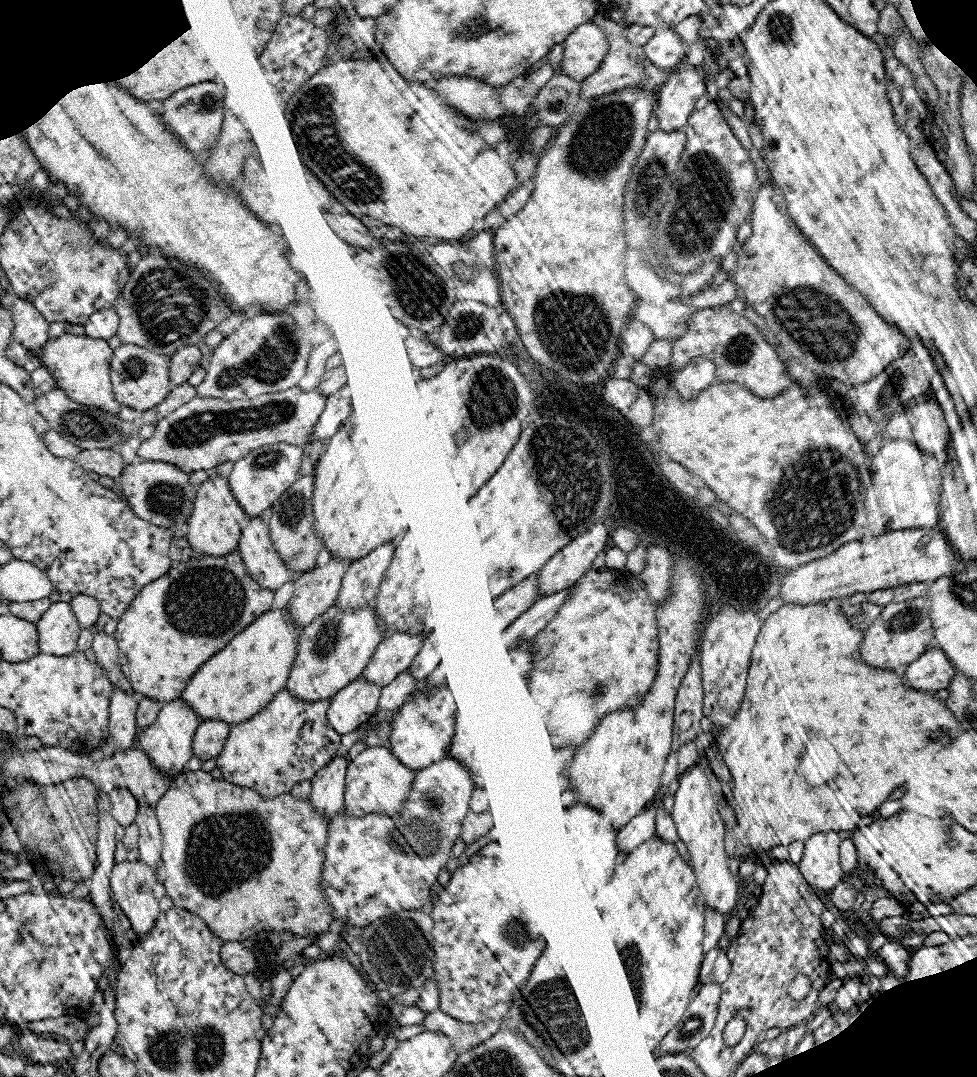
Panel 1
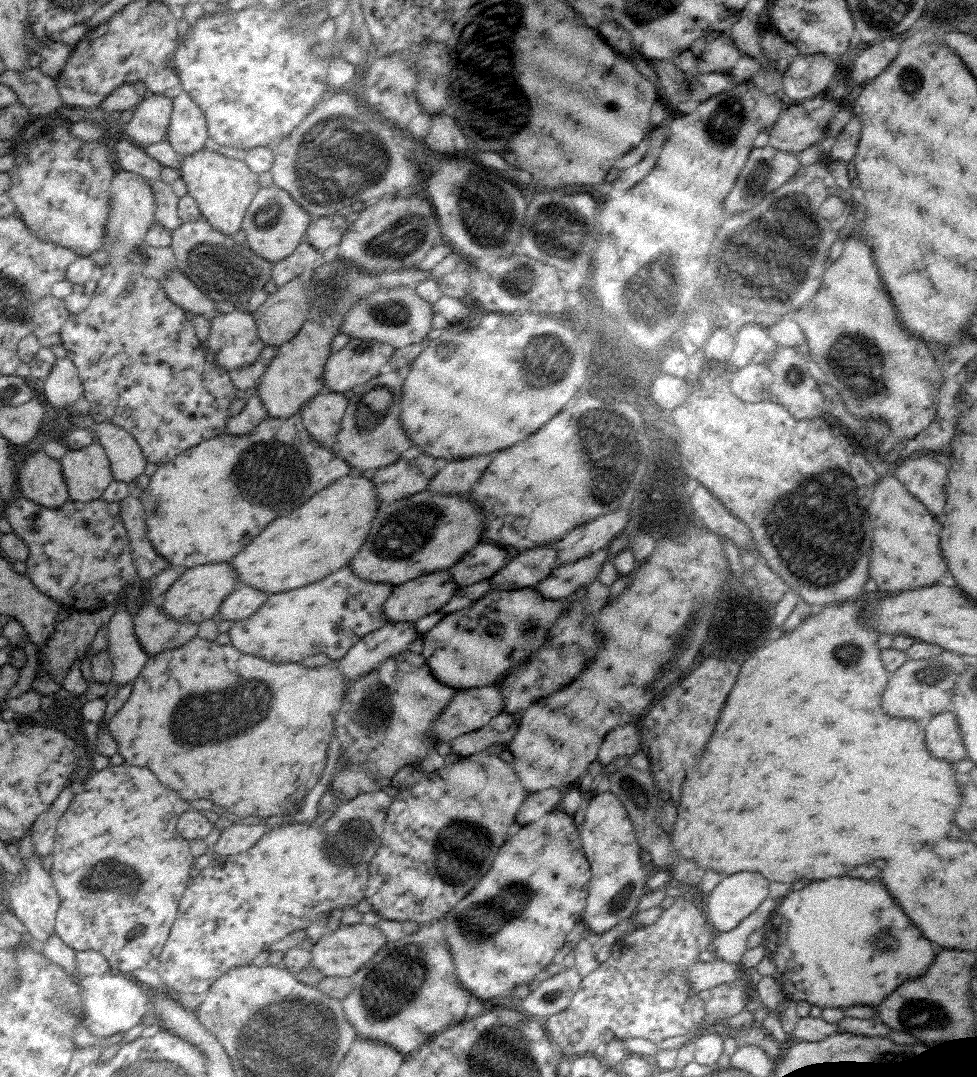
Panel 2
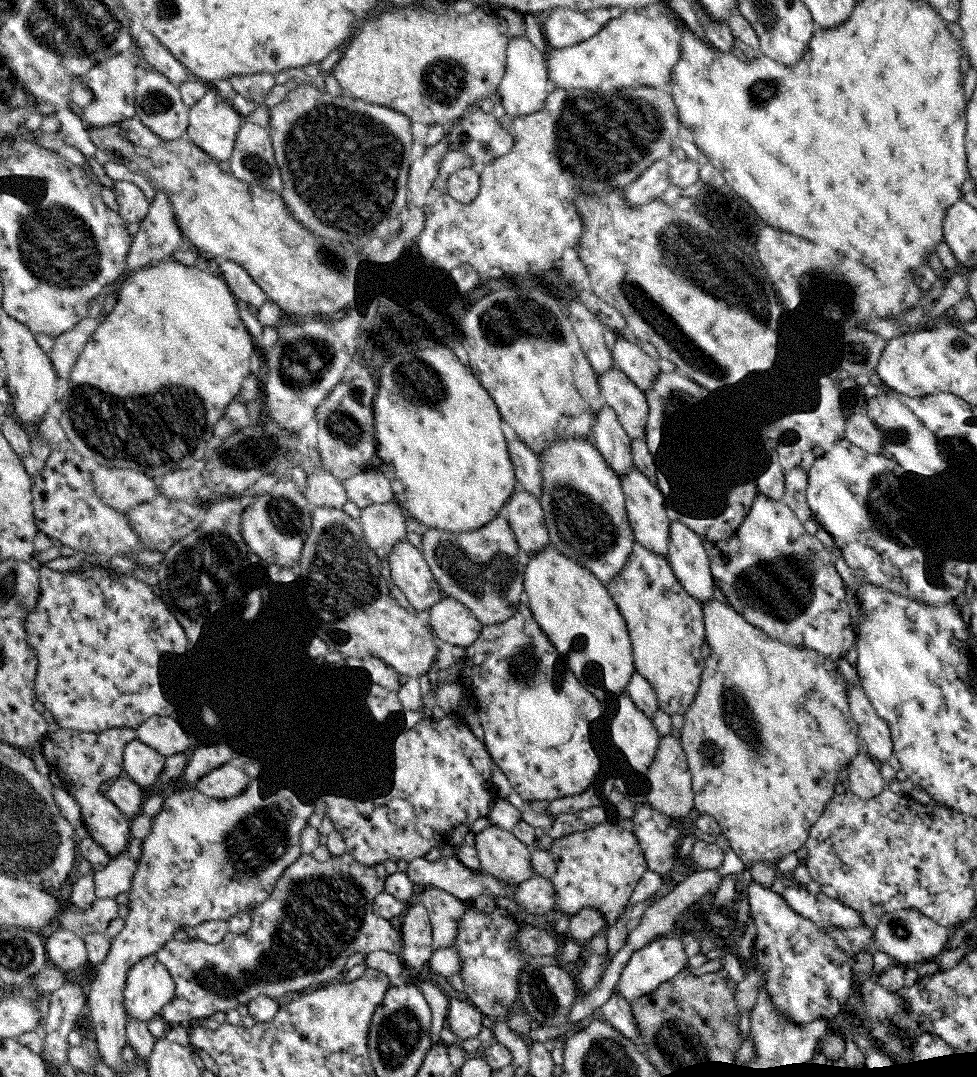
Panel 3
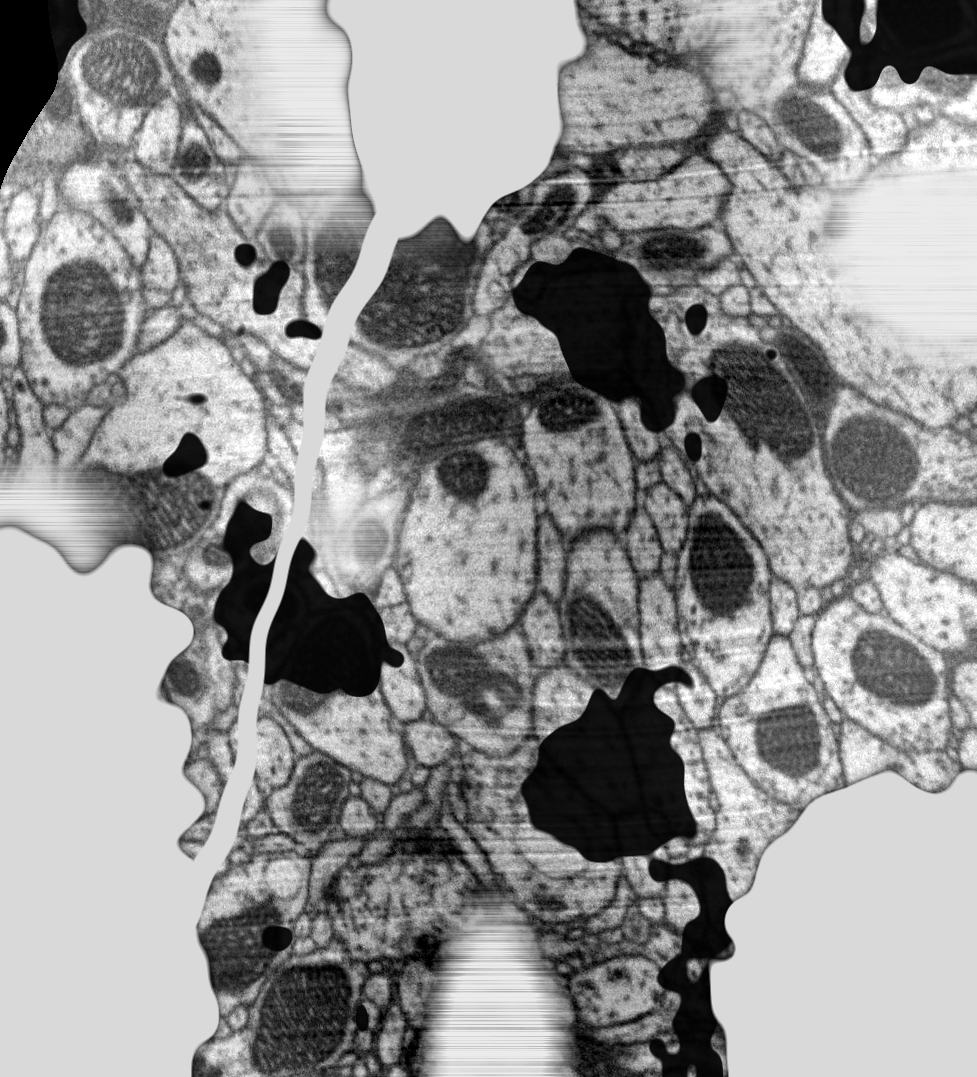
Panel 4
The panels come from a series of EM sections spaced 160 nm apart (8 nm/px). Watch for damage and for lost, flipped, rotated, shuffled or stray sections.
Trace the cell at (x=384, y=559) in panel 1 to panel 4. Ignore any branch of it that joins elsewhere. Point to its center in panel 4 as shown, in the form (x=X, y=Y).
(x=554, y=558)

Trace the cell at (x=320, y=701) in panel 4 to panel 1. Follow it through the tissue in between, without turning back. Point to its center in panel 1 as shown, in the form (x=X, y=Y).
(x=215, y=529)

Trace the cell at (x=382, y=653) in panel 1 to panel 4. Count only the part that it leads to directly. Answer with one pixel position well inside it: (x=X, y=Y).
(x=642, y=545)

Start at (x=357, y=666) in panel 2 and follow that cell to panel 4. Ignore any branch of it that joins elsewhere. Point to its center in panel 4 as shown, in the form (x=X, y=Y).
(x=696, y=698)

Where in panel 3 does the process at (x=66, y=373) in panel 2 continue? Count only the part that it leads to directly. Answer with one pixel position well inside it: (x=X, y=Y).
(x=450, y=874)

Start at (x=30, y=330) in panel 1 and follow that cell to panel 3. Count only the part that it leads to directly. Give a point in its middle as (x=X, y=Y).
(x=167, y=735)

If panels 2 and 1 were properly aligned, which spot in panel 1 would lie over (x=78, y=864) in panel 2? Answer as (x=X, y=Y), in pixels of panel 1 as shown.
(x=150, y=1022)

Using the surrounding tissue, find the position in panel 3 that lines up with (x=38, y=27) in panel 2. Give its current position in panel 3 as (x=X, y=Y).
(x=54, y=871)

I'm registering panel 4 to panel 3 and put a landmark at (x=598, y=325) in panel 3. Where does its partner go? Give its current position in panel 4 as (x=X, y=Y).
(x=654, y=442)

